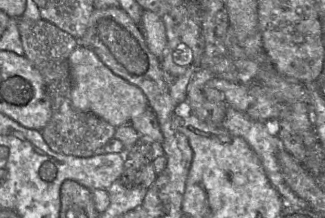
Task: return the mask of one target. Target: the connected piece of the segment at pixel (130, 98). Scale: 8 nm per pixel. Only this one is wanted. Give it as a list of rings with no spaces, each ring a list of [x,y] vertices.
[[[78,45],[68,61],[72,80],[71,104],[76,110],[91,112],[118,128],[149,108],[143,91],[114,74],[92,50]]]

